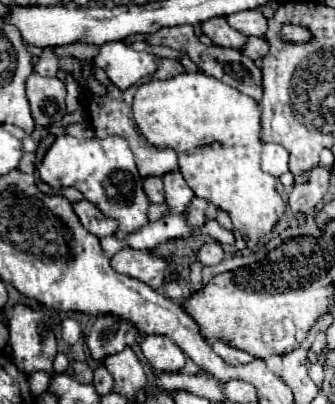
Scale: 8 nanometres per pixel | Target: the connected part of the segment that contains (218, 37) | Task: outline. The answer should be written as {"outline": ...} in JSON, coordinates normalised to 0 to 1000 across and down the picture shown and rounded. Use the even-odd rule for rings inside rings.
{"outline":[[[669,40],[627,45],[627,50],[603,54],[603,84],[615,84],[645,114],[669,114],[669,119],[704,119],[710,124],[734,104],[734,89],[704,79],[699,69],[687,69]]]}

